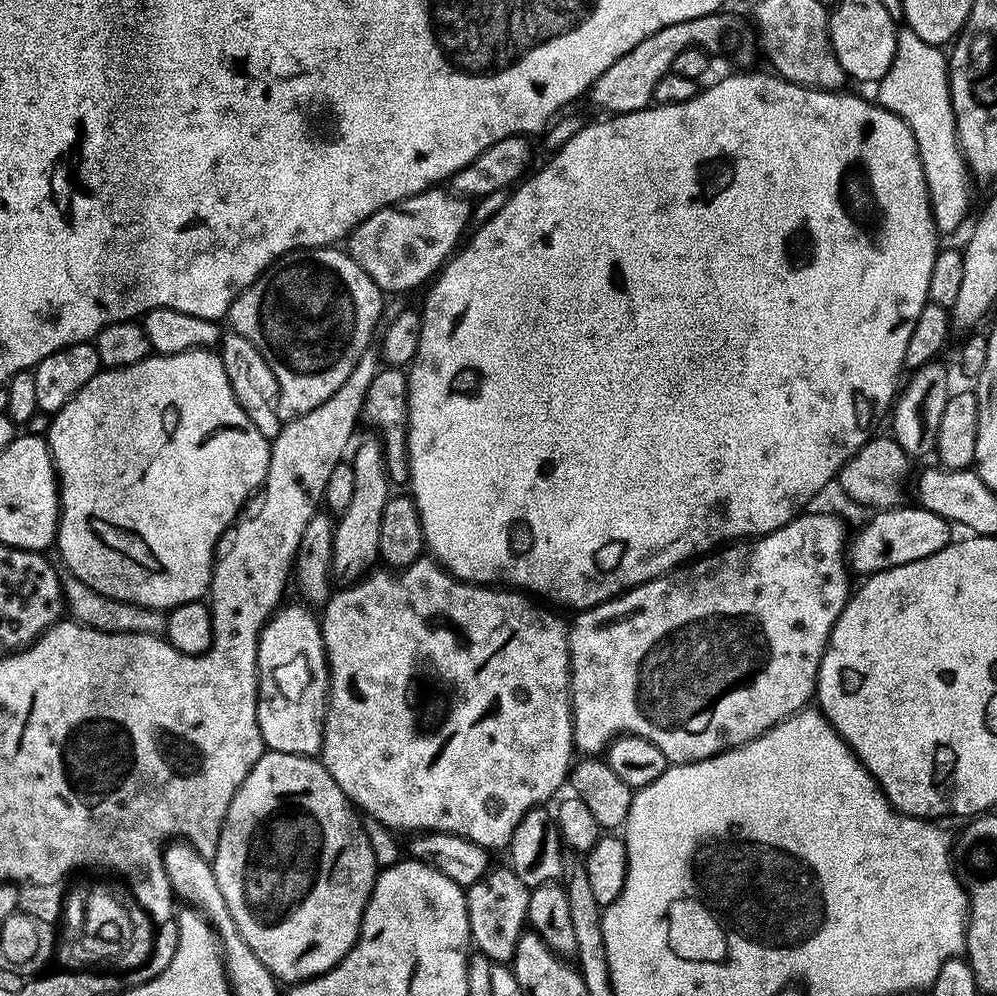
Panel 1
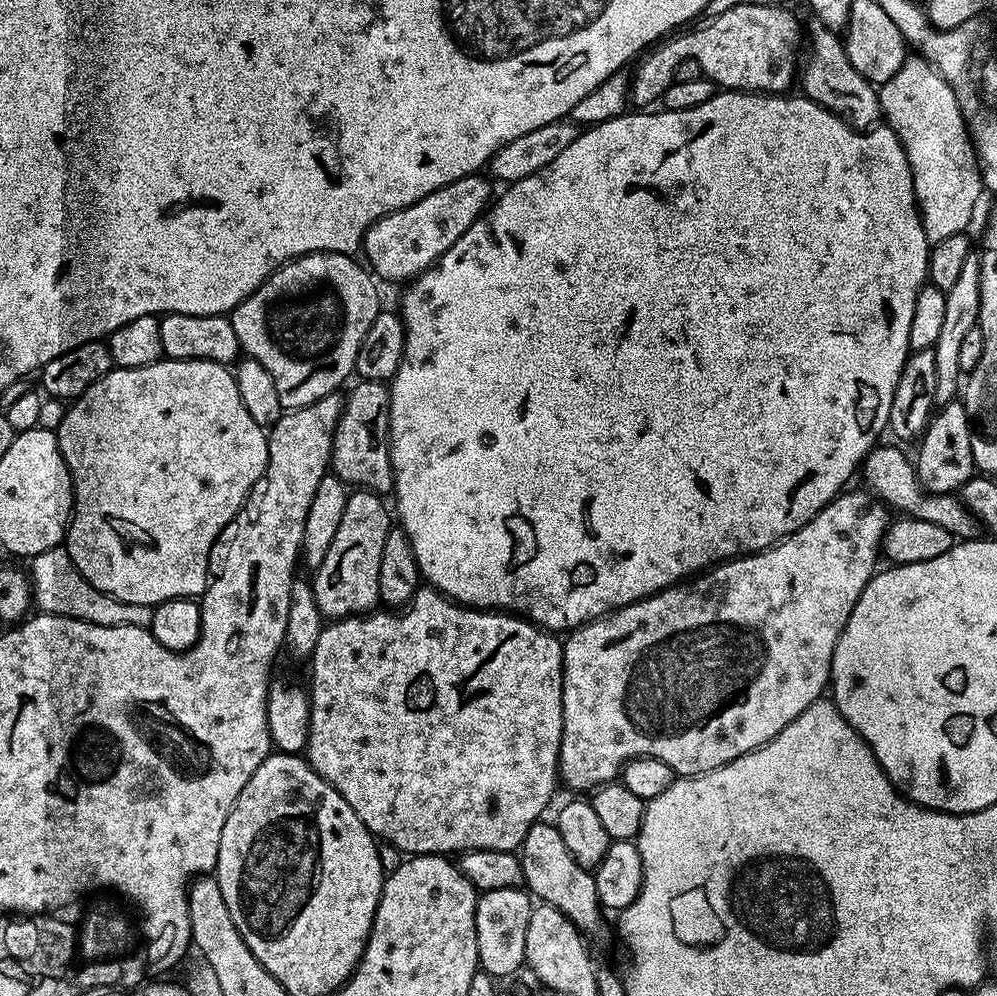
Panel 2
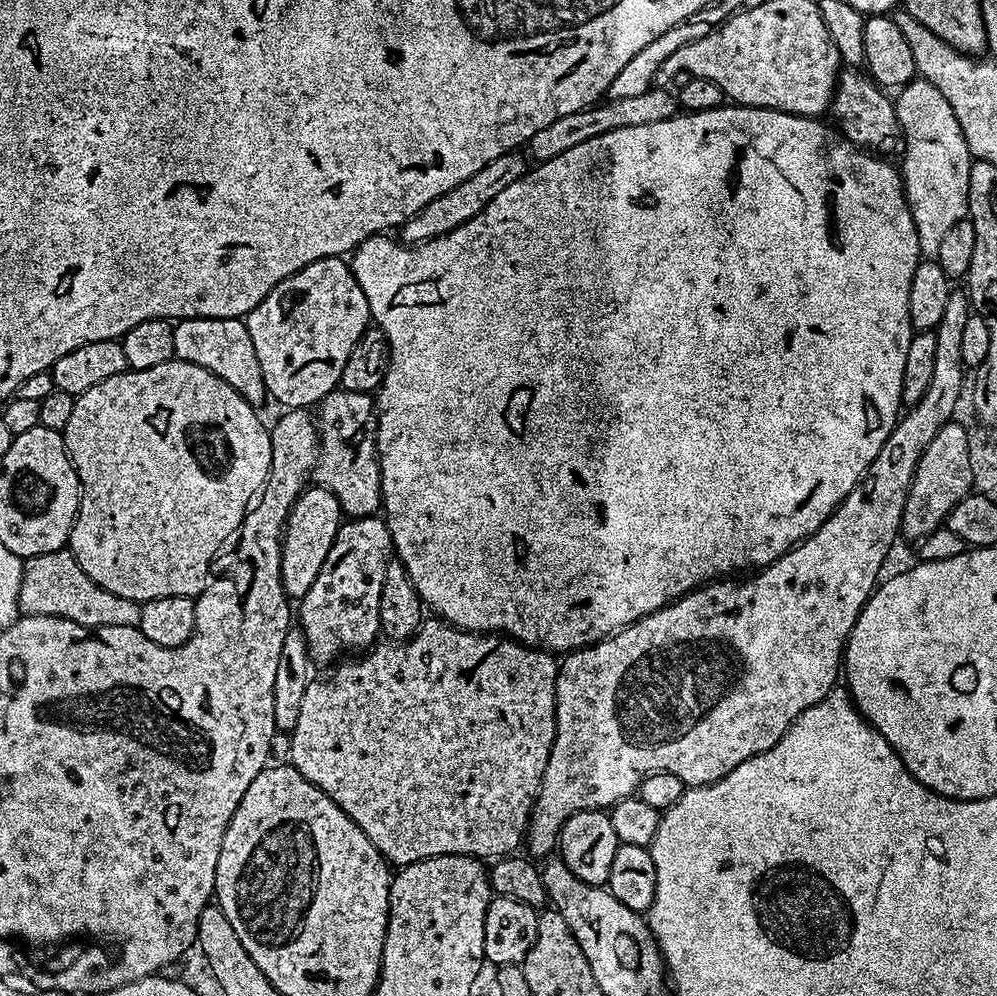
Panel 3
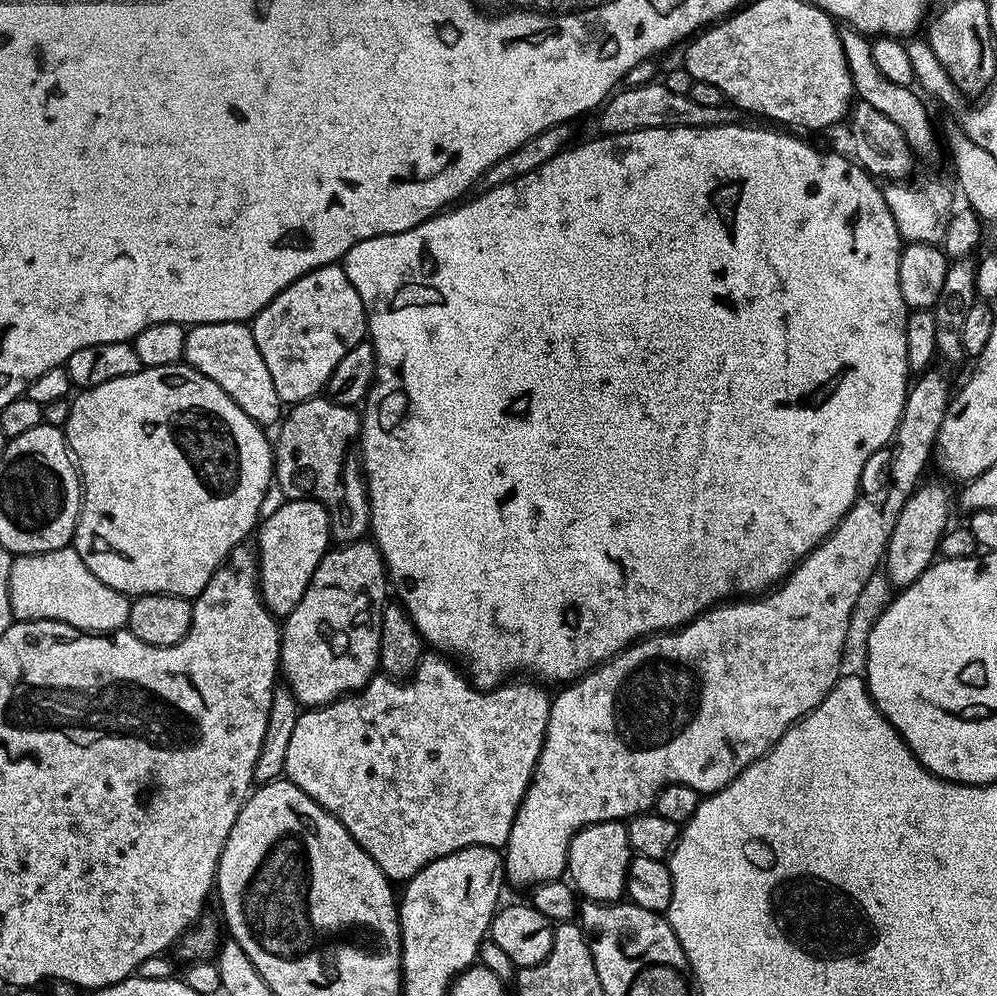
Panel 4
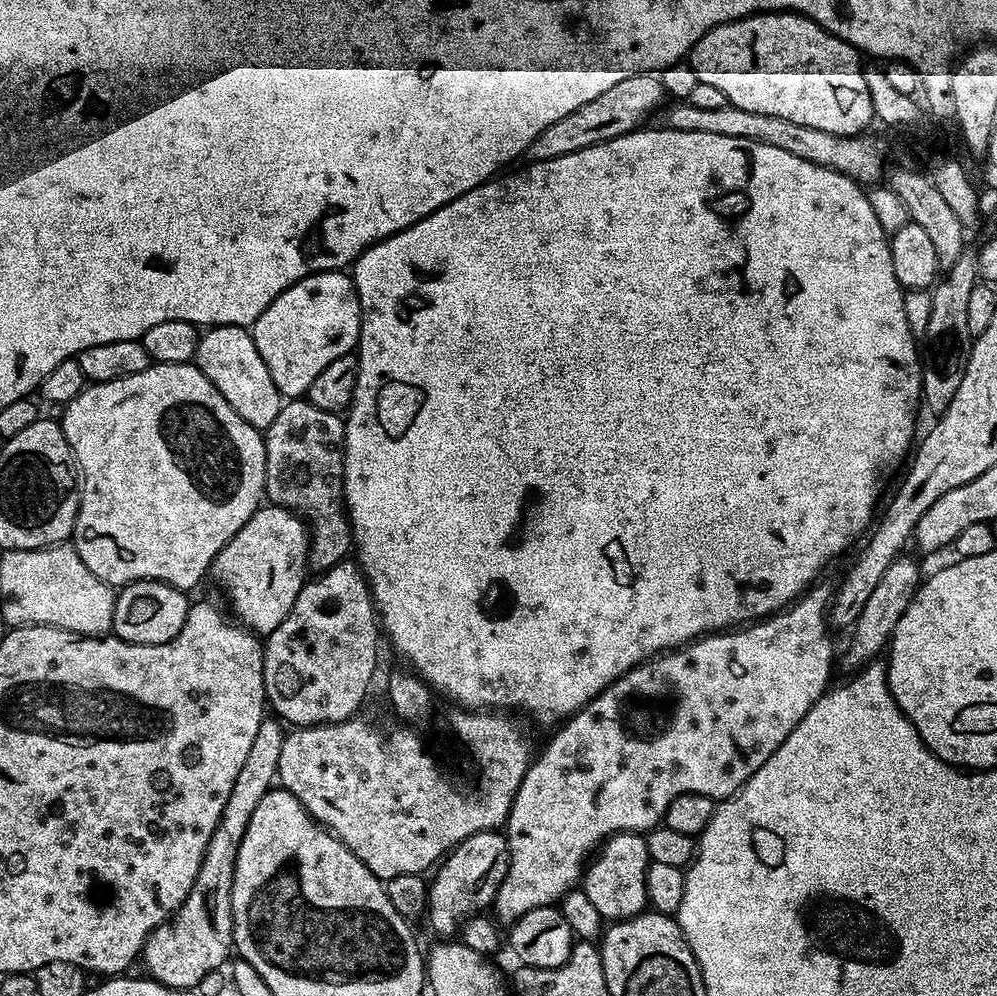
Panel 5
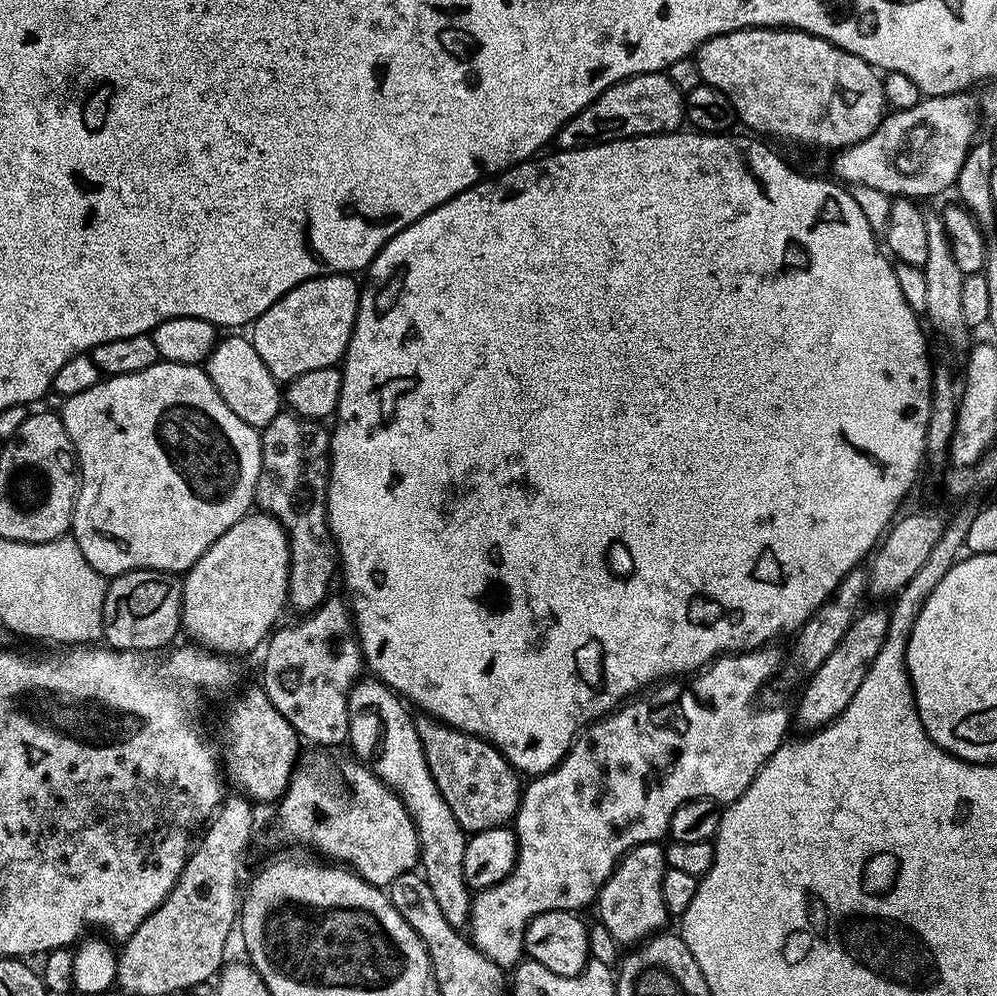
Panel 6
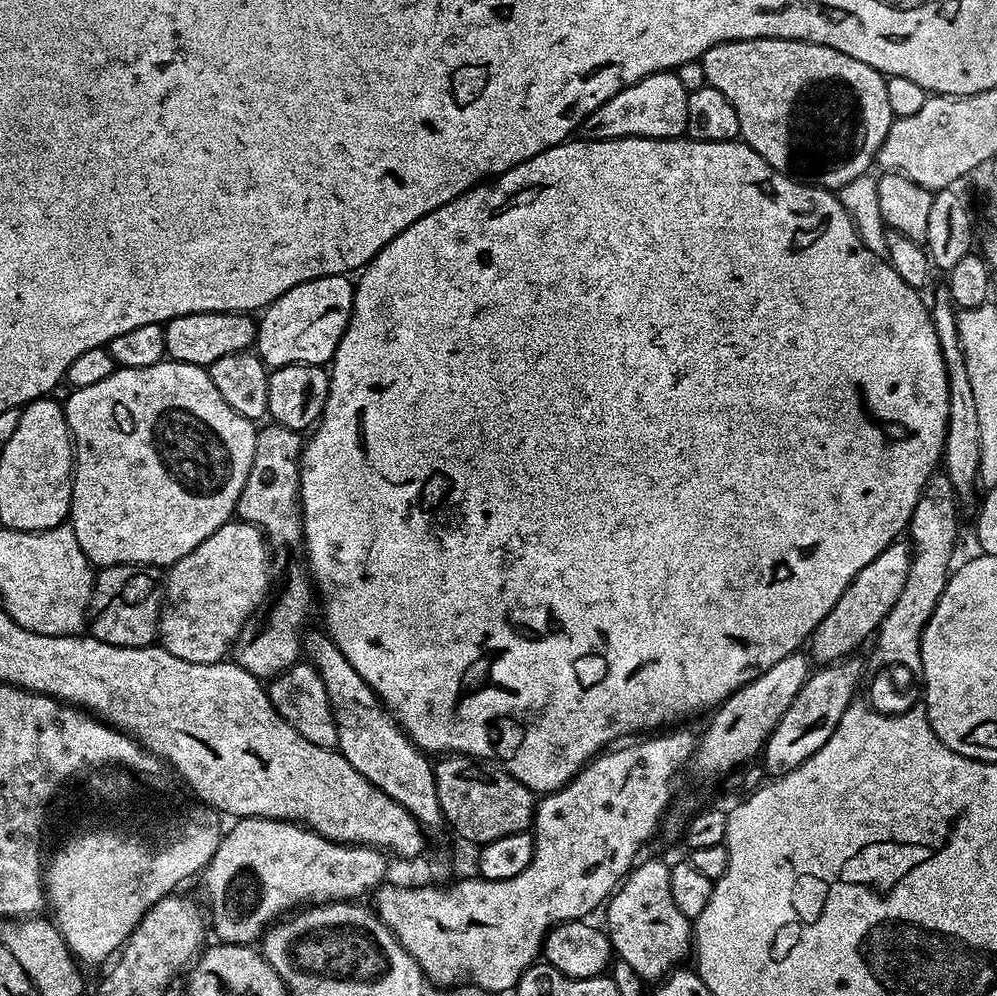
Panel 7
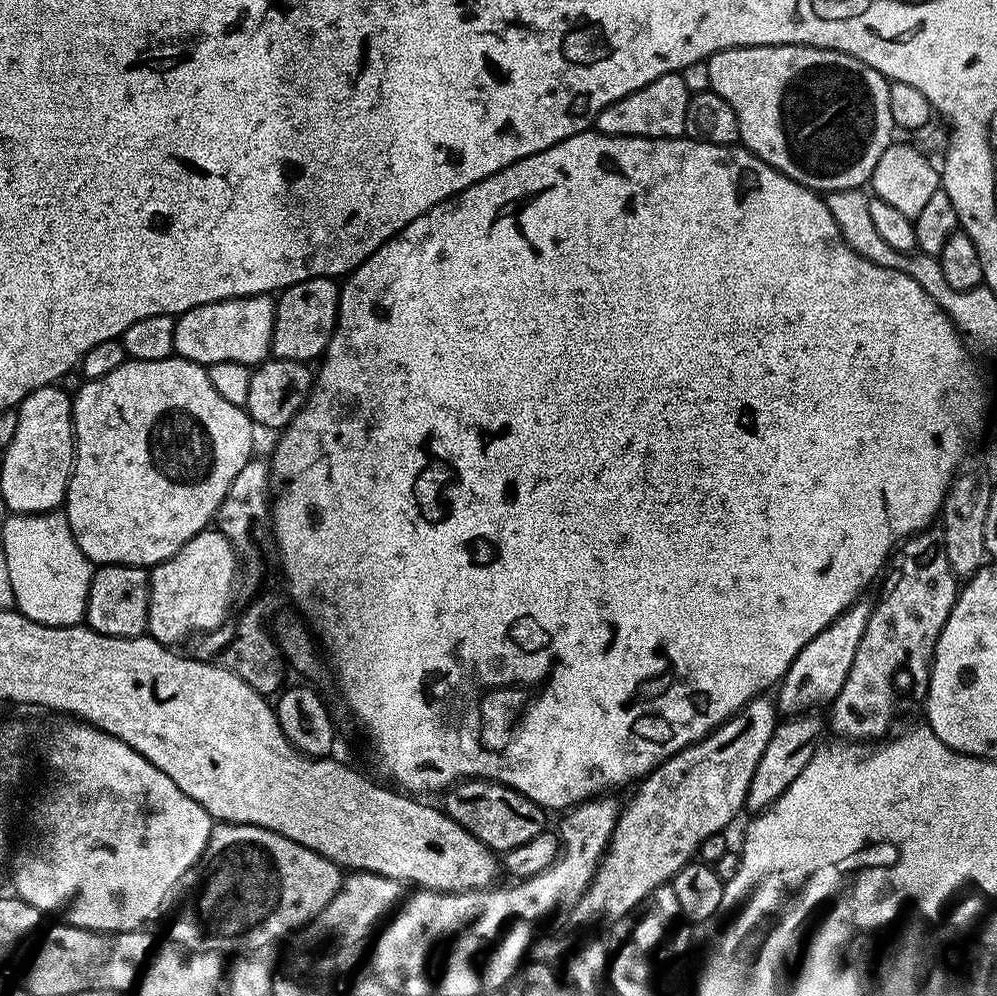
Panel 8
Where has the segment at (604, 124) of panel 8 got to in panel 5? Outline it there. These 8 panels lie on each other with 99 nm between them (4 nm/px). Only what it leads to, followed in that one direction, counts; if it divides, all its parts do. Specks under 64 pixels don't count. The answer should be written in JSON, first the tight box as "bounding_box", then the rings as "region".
{"bounding_box":[526,72,666,161],"region":[[[640,72],[630,78],[622,78],[618,86],[610,86],[610,90],[598,94],[586,102],[586,106],[578,106],[574,114],[566,114],[566,118],[558,118],[534,138],[528,147],[526,156],[529,161],[562,158],[562,154],[574,154],[583,148],[600,144],[603,140],[618,138],[627,132],[637,131],[649,123],[652,115],[659,113],[665,107],[666,97],[659,75],[651,72]]]}

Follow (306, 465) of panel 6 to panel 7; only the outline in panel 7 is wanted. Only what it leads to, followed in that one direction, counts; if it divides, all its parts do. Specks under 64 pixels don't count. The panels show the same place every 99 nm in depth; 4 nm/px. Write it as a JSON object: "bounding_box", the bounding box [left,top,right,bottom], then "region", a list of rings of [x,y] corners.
{"bounding_box":[230,422,314,682],"region":[[[268,422],[263,427],[256,433],[254,462],[250,474],[246,474],[246,486],[238,494],[235,515],[259,528],[274,553],[275,563],[284,564],[284,592],[277,594],[276,605],[264,617],[253,619],[240,631],[230,656],[242,670],[254,674],[261,682],[268,682],[301,659],[302,633],[312,600],[314,604],[314,585],[304,550],[304,518],[298,507],[302,436],[281,424]]]}

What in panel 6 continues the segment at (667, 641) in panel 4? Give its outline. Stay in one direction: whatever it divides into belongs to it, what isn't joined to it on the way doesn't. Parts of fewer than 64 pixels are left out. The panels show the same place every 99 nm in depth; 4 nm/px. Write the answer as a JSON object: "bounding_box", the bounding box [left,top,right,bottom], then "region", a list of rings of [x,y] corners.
{"bounding_box":[467,646,790,970],"region":[[[765,646],[754,652],[737,652],[735,654],[721,654],[716,657],[715,660],[712,661],[711,664],[708,665],[707,668],[701,668],[699,672],[689,675],[687,678],[669,678],[655,686],[649,687],[647,690],[639,693],[635,698],[629,699],[627,702],[619,705],[615,710],[608,713],[608,715],[602,717],[600,720],[594,720],[591,724],[587,725],[577,735],[576,739],[572,741],[572,745],[570,746],[570,750],[565,756],[562,758],[562,762],[558,762],[558,766],[554,766],[550,771],[542,773],[541,776],[529,779],[527,783],[523,785],[522,795],[520,797],[520,809],[516,812],[516,818],[514,821],[514,827],[516,829],[516,840],[520,844],[520,853],[516,856],[516,864],[512,867],[512,872],[505,880],[502,882],[498,882],[494,886],[490,886],[489,888],[481,888],[479,891],[472,896],[472,911],[471,916],[468,920],[467,927],[472,930],[472,934],[470,933],[470,941],[471,944],[474,945],[478,951],[480,951],[486,958],[492,959],[498,967],[508,970],[513,966],[520,963],[522,957],[525,955],[524,950],[524,935],[526,934],[526,926],[535,918],[538,914],[546,914],[550,910],[562,910],[563,912],[576,912],[577,910],[584,910],[580,908],[584,908],[588,903],[595,901],[600,894],[600,887],[607,882],[610,878],[610,874],[616,869],[617,864],[620,863],[621,858],[624,857],[625,854],[631,848],[637,848],[638,846],[642,846],[643,844],[654,844],[660,841],[663,841],[665,837],[668,836],[668,827],[670,826],[670,818],[674,814],[674,810],[678,810],[678,806],[682,806],[686,802],[690,802],[694,798],[710,798],[711,800],[718,801],[721,806],[727,806],[735,802],[739,796],[744,793],[745,790],[750,786],[750,782],[754,782],[754,778],[760,773],[760,767],[767,762],[768,759],[775,754],[780,745],[785,743],[786,737],[784,736],[788,732],[788,724],[790,728],[790,712],[788,712],[784,708],[759,708],[756,705],[756,699],[760,696],[760,691],[764,688],[764,683],[767,682],[768,679],[771,678],[772,675],[779,673],[782,668],[782,652],[779,652],[776,649],[776,646]]]}

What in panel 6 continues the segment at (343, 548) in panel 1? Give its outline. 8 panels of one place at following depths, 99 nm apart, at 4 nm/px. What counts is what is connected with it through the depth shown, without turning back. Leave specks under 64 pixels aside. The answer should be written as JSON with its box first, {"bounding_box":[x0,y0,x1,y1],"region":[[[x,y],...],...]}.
{"bounding_box":[262,598,365,750],"region":[[[335,598],[319,604],[303,618],[293,624],[277,627],[269,635],[264,652],[264,681],[262,687],[270,698],[274,710],[290,722],[290,726],[301,741],[320,750],[336,750],[339,744],[347,745],[348,738],[348,692],[362,676],[365,667],[364,655],[360,652],[360,641],[356,639],[356,626],[349,605]]]}

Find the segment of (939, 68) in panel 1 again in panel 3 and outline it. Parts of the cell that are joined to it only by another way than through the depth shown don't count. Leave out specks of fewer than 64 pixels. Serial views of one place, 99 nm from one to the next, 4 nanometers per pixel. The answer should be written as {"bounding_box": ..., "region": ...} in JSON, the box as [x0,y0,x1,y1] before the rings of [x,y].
{"bounding_box":[894,78,974,258],"region":[[[922,78],[911,80],[895,93],[894,103],[903,139],[907,141],[902,148],[904,196],[918,230],[920,251],[925,257],[935,258],[944,235],[968,215],[967,195],[974,157],[966,146],[958,118],[954,118],[954,110],[950,110],[950,102],[942,98],[938,86],[930,86]]]}

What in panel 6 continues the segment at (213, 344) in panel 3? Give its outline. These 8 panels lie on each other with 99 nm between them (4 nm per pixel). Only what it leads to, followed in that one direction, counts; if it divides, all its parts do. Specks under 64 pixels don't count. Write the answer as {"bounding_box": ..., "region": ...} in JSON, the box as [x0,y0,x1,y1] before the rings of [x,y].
{"bounding_box":[206,334,282,430],"region":[[[228,334],[225,338],[217,339],[208,355],[206,371],[210,382],[214,382],[214,390],[222,394],[222,402],[242,418],[251,428],[263,430],[282,410],[281,381],[266,370],[266,362],[258,358],[258,350],[254,350],[251,339],[244,334]]]}

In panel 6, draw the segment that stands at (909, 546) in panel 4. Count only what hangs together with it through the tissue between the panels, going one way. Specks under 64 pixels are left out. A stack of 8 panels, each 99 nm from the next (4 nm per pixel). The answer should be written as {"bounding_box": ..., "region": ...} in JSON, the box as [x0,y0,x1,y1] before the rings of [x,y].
{"bounding_box":[794,608,888,730],"region":[[[872,608],[861,611],[856,617],[856,621],[842,634],[842,642],[834,646],[830,653],[830,658],[818,666],[818,670],[807,677],[804,693],[800,696],[800,701],[794,708],[794,724],[804,730],[815,730],[824,727],[831,720],[835,720],[850,706],[850,698],[858,694],[858,686],[862,686],[862,678],[870,670],[874,658],[878,658],[878,650],[886,642],[888,633],[888,612],[885,609]]]}

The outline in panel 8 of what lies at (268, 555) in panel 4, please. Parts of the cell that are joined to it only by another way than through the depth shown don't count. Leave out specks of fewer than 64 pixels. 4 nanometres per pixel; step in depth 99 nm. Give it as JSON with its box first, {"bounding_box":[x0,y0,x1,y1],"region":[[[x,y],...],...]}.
{"bounding_box":[147,530,238,646],"region":[[[215,530],[194,534],[194,538],[190,538],[190,542],[186,542],[173,556],[166,558],[160,564],[151,565],[148,578],[150,606],[148,607],[147,635],[160,644],[177,646],[176,644],[182,643],[183,640],[191,641],[197,634],[220,628],[230,616],[228,607],[232,604],[232,587],[236,584],[236,568],[238,572],[236,547],[221,532]]]}

